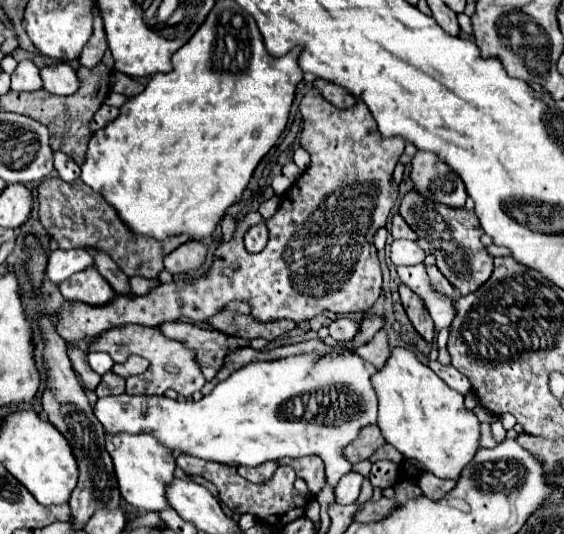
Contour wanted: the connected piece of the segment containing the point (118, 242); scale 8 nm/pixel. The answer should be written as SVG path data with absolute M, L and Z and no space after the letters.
M49 176L37 186L37 200L39 200L39 220L49 236L55 238L59 248L83 248L91 246L105 254L109 254L117 266L131 278L143 276L147 280L159 280L163 270L163 258L173 252L177 246L189 240L189 236L173 236L173 240L153 240L153 238L137 238L133 236L125 224L121 224L119 216L105 204L101 194L93 192L81 180L65 182L59 176Z

